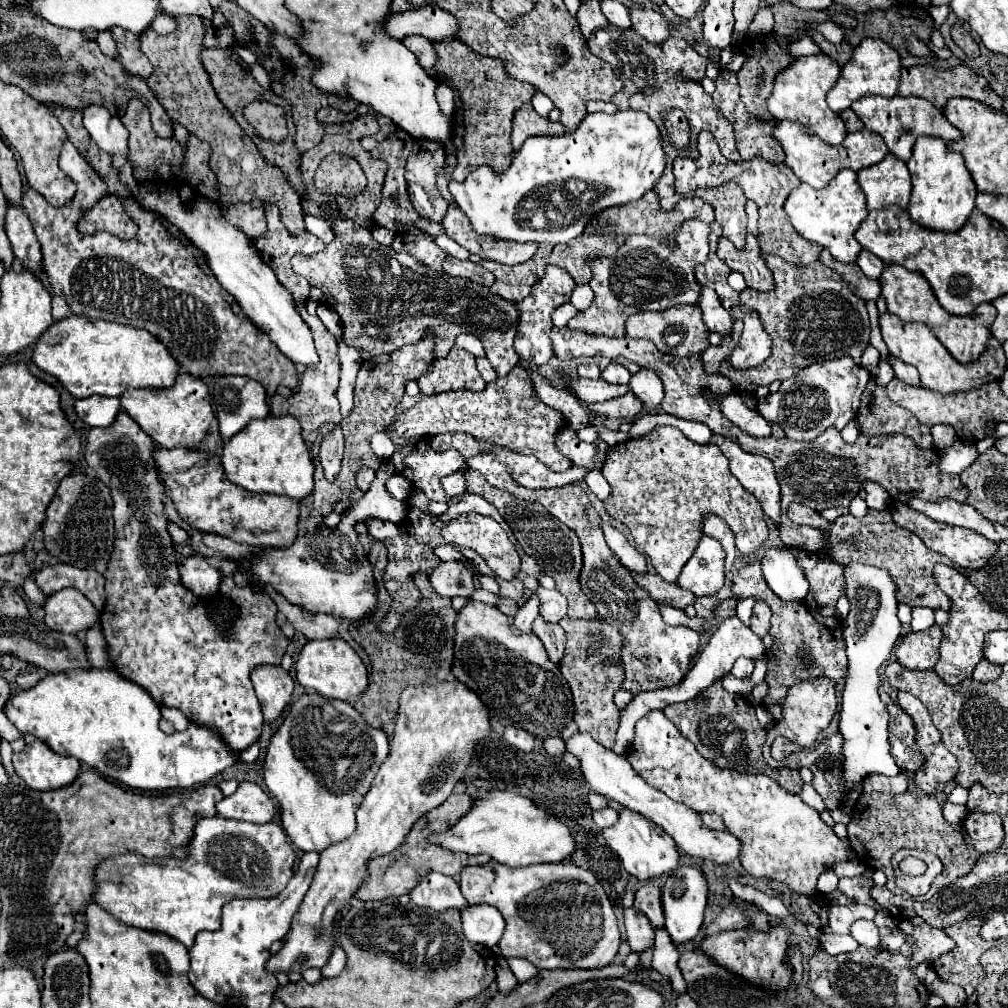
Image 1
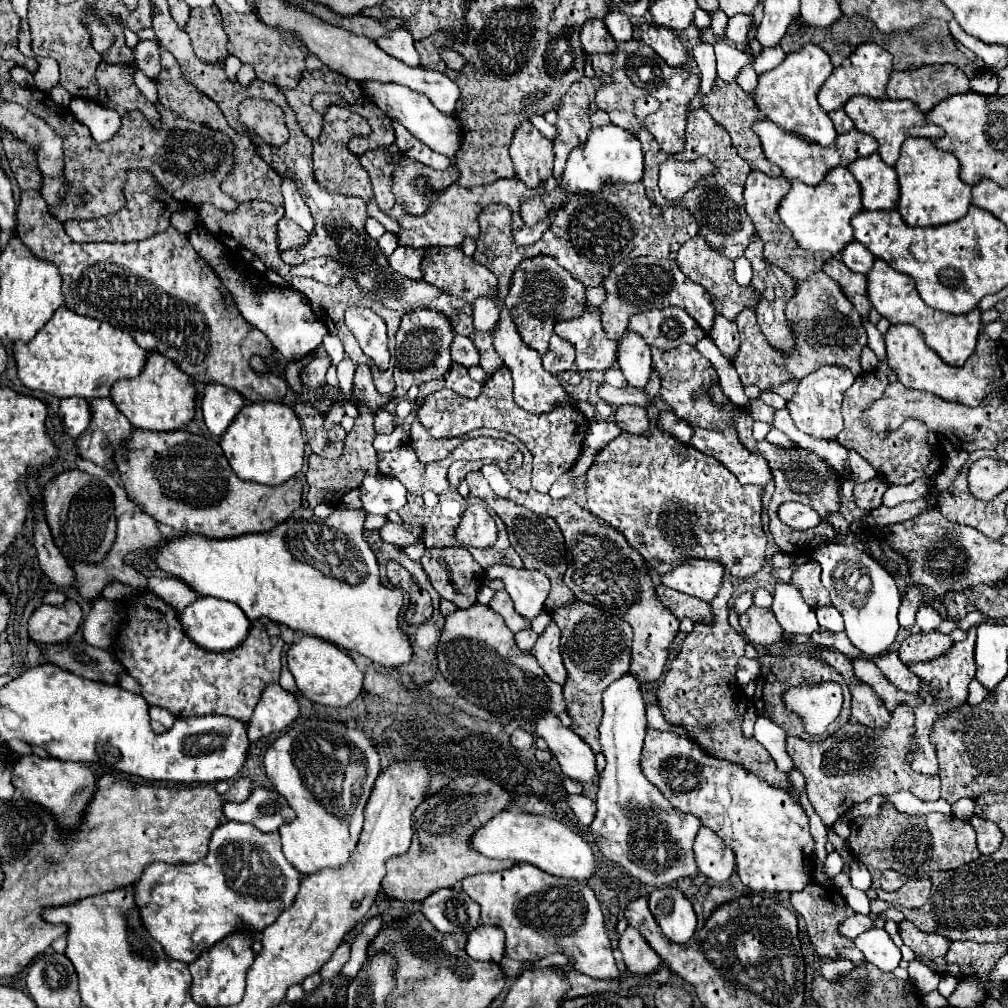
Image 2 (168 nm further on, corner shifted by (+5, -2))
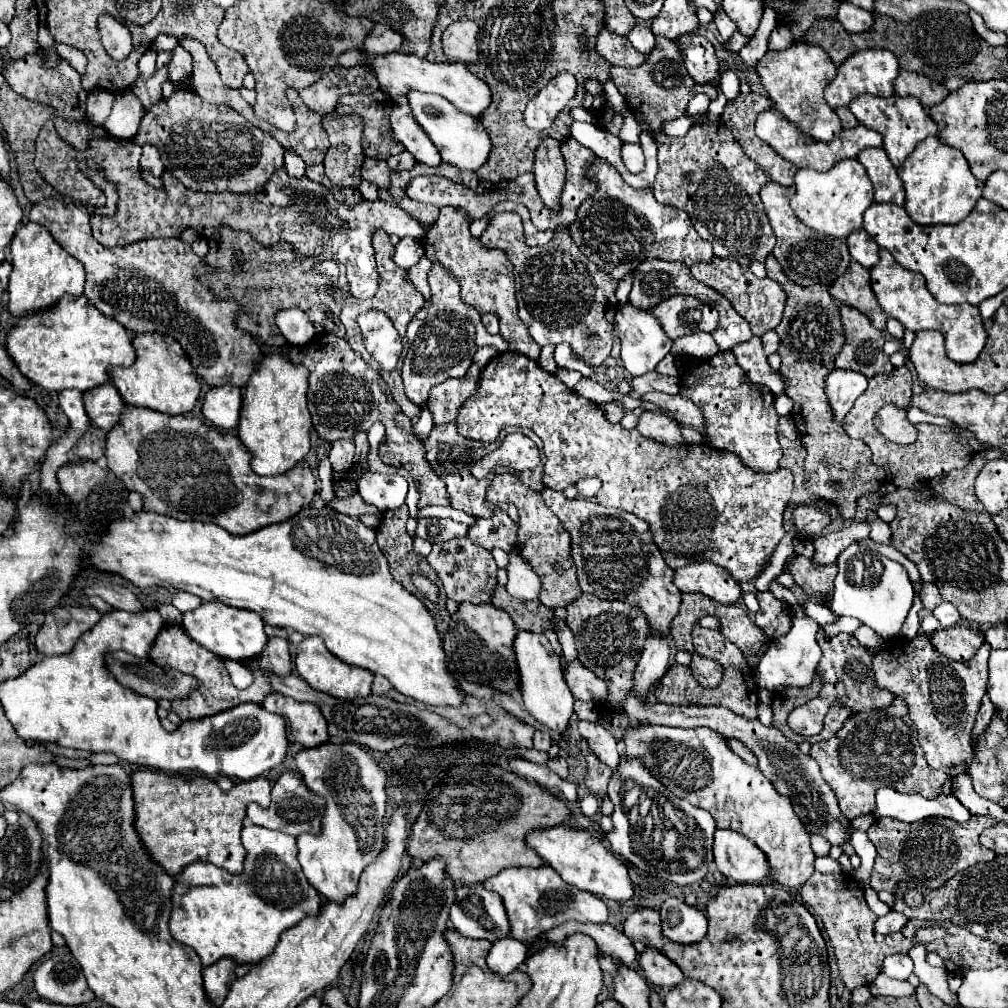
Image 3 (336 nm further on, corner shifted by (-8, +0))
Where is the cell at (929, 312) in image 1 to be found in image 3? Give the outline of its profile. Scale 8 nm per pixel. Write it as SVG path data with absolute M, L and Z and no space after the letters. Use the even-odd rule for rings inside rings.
M889 250L879 252L881 260L871 268L871 288L877 296L877 302L881 308L891 316L897 318L907 330L919 332L919 330L939 330L945 336L945 348L949 350L949 358L961 364L975 362L979 352L985 346L987 332L983 328L981 314L977 306L971 304L957 304L957 306L945 306L939 304L933 294L925 286L925 278L919 272L911 272L895 262Z

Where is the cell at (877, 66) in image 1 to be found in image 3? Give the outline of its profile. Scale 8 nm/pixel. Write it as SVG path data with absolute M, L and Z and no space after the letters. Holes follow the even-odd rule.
M863 50L857 54L851 54L839 68L837 68L837 76L827 84L825 88L825 100L831 108L839 108L839 106L847 106L855 96L859 94L873 94L873 96L891 96L893 94L893 80L899 74L899 64L897 58L889 52L889 50Z

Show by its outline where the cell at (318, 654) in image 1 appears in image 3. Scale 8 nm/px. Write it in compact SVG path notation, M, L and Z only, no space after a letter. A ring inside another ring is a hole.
M309 636L305 638L295 652L295 666L299 676L315 690L325 692L329 696L341 698L341 700L353 700L357 696L367 696L371 694L371 682L373 682L373 674L363 670L363 668L355 668L355 666L347 666L345 662L339 662L339 658L335 658L327 648L323 638L319 636Z

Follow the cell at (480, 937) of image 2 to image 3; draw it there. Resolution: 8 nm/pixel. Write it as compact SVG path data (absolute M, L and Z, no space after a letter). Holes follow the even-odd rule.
M503 938L493 944L489 956L487 956L487 966L499 974L499 976L509 976L515 972L527 958L527 946L515 938Z

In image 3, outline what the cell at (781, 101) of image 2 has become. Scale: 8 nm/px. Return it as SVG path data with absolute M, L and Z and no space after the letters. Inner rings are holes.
M799 42L791 44L785 50L767 52L757 62L755 72L759 74L761 86L769 94L773 108L779 110L789 122L799 126L807 136L821 142L831 142L839 136L843 126L833 108L823 98L825 86L837 76L837 66L831 62L829 54L821 46Z

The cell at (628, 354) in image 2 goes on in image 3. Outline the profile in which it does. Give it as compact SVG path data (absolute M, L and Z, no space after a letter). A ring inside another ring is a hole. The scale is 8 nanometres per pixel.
M625 302L625 304L619 306L617 316L615 316L615 332L617 332L617 338L621 340L623 366L633 376L643 376L643 374L655 370L655 366L671 352L671 346L673 346L673 340L667 338L659 320L645 310L639 310L637 306L631 306L631 302Z

